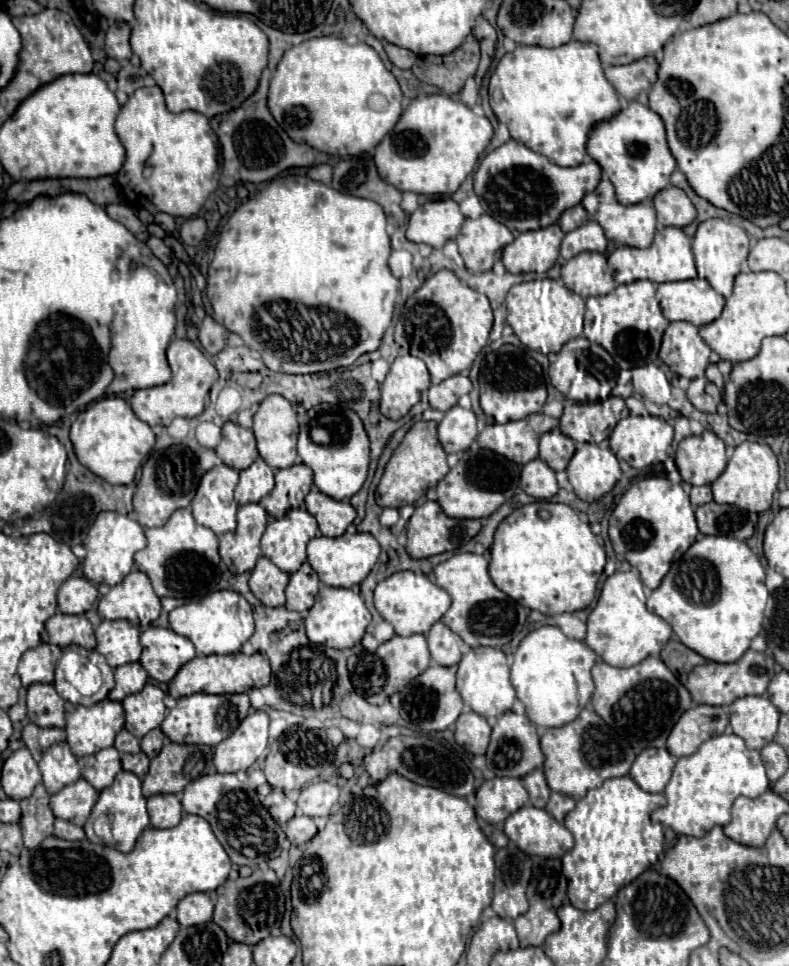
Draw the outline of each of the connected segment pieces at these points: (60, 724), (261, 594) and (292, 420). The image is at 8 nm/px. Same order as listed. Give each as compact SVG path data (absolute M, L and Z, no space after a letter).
M32 684L28 688L28 718L44 728L64 728L64 700L52 684Z
M266 556L258 558L256 568L250 576L250 590L264 606L282 606L286 602L284 590L290 582L290 576L274 566Z
M272 394L260 402L258 412L254 414L252 430L254 430L256 442L258 442L258 452L270 468L274 468L274 470L290 468L298 462L298 454L296 454L296 440L298 440L296 410L292 408L292 404L284 396Z

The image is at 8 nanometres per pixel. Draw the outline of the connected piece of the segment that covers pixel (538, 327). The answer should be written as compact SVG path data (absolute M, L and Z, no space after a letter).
M542 278L542 280L522 282L522 284L512 286L507 295L504 308L506 308L506 320L508 321L504 324L504 328L496 340L492 340L492 336L488 334L486 346L493 351L499 350L504 344L512 344L518 347L528 346L526 348L538 350L542 354L550 354L550 352L560 352L560 348L576 336L574 318L578 316L578 322L582 322L586 300L576 296L572 290L568 290L560 280Z

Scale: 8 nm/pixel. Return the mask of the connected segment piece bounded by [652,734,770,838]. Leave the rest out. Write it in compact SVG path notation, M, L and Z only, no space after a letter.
M720 734L706 740L694 754L676 762L670 782L664 788L668 804L652 812L652 820L672 828L676 834L702 838L714 826L730 822L730 808L738 796L758 798L770 788L758 750L746 748L736 734Z

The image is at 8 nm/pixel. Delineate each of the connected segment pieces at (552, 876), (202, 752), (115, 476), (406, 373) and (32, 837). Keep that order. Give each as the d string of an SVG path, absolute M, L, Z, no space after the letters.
M536 856L536 858L532 858L532 862L534 862L534 872L532 872L532 880L528 884L528 894L526 894L528 902L530 902L530 908L528 908L526 914L518 916L516 922L514 922L522 948L526 948L526 946L542 946L546 936L560 928L560 920L556 916L556 910L566 900L566 878L562 874L560 860Z
M166 742L164 748L156 758L150 760L150 772L142 780L142 794L154 796L154 794L178 794L182 792L194 778L210 774L212 770L212 748L210 746L190 746L190 744L176 744Z
M108 396L92 402L78 414L70 428L70 440L82 466L110 484L132 484L136 470L154 448L156 436L152 428L138 420L124 398Z
M410 354L398 356L380 386L380 412L390 420L400 420L410 412L414 404L420 402L422 392L428 388L430 374L426 364Z
M42 784L36 786L34 794L28 798L28 806L22 812L20 828L26 848L38 848L46 836L54 832L54 812L50 808L50 794Z

